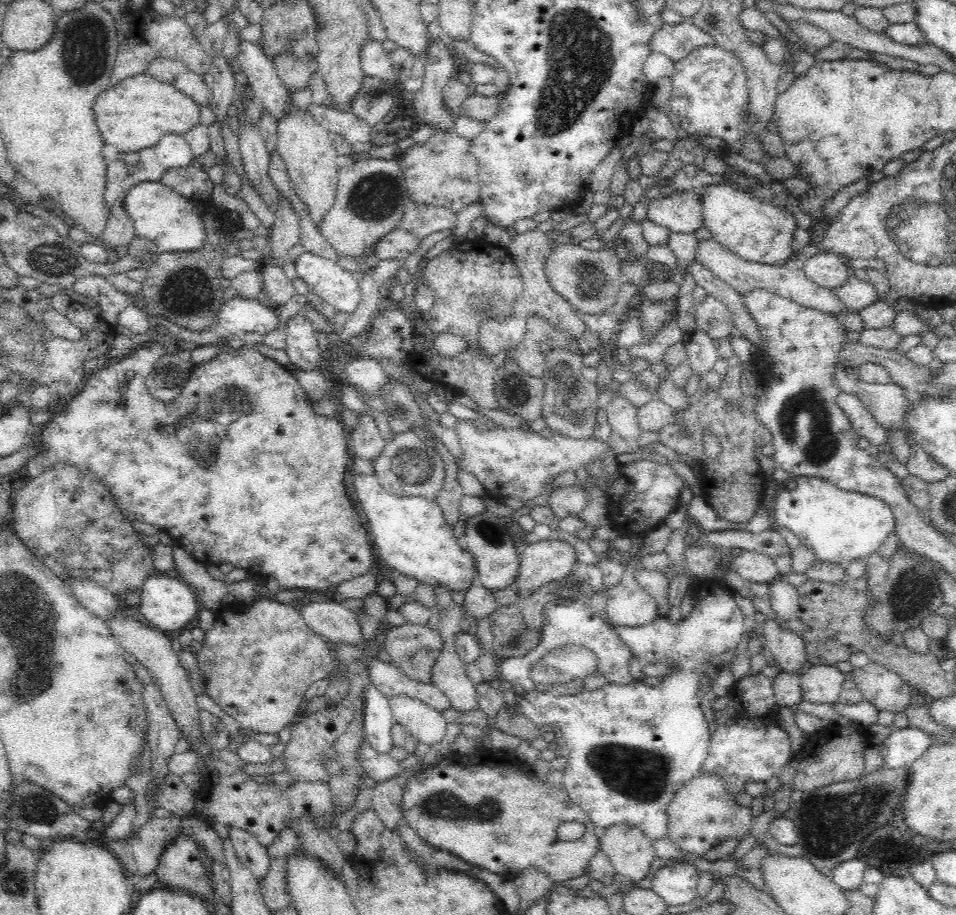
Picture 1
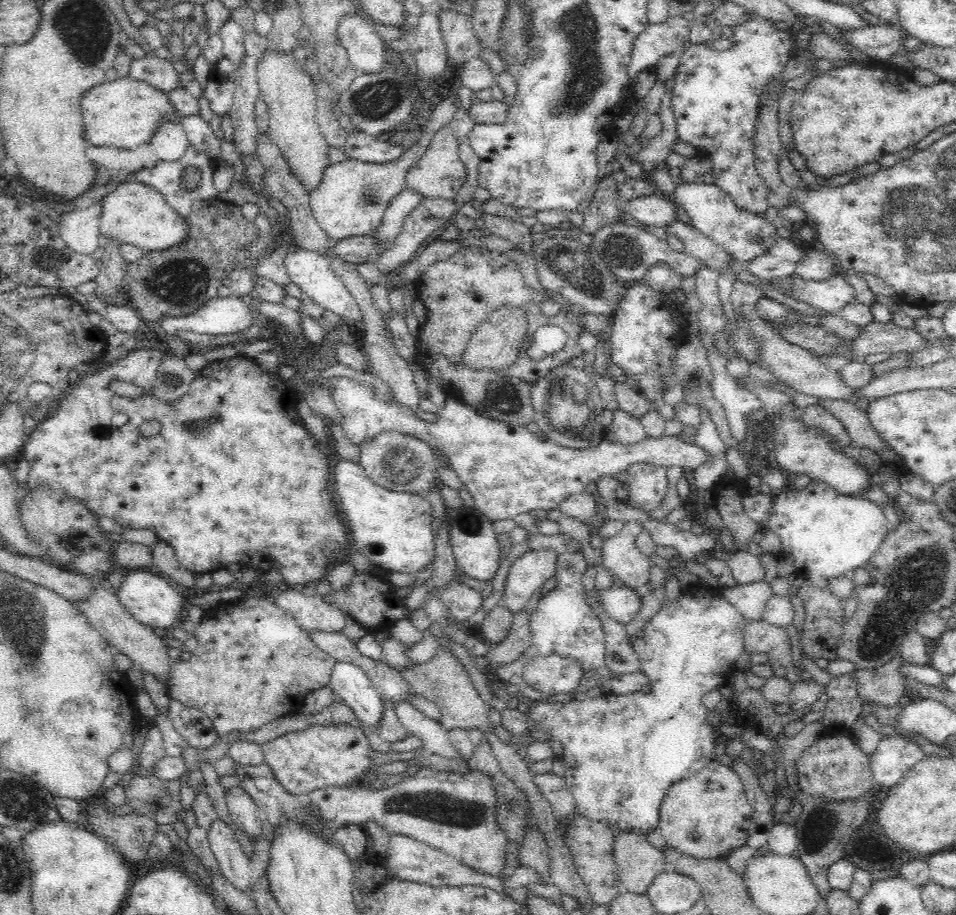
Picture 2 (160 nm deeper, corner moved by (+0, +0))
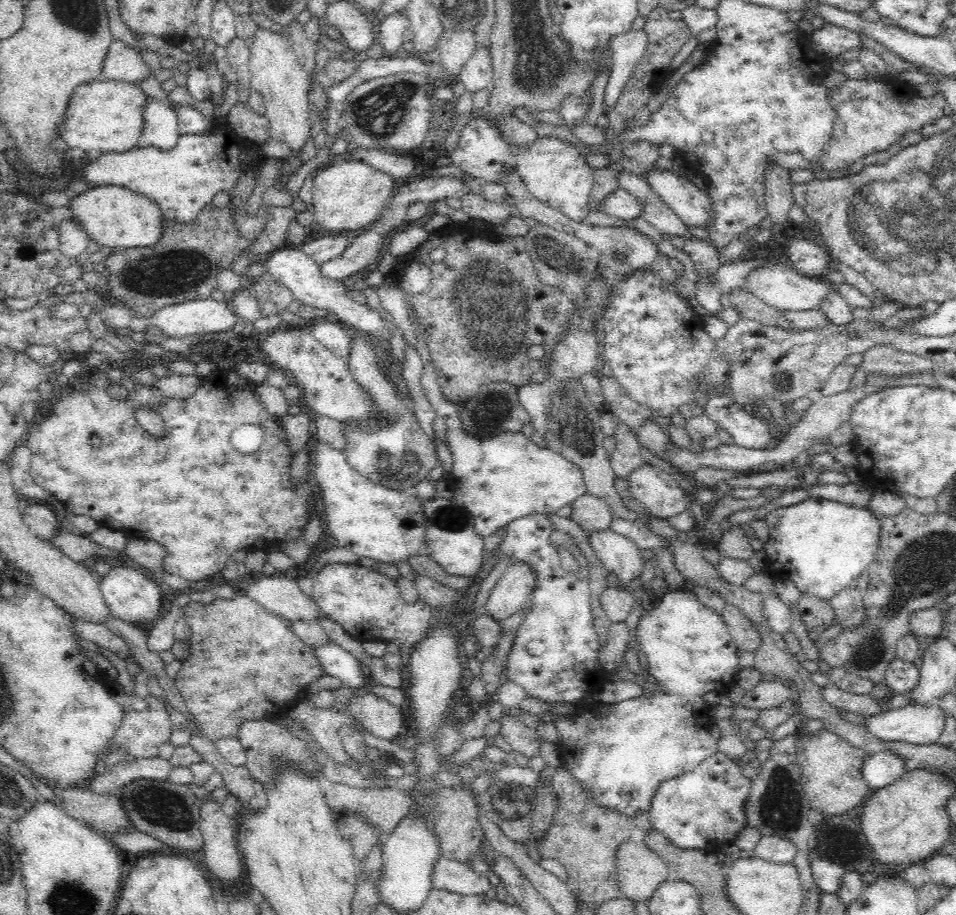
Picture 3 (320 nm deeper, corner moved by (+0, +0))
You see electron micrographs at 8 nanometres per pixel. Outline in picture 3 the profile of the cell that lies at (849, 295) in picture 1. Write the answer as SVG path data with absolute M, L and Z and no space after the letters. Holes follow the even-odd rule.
M766 264L750 270L744 278L742 287L764 304L780 309L781 311L804 311L816 309L816 306L822 302L822 298L832 291L831 284L823 277L813 278L798 272L796 269L786 267L783 264Z

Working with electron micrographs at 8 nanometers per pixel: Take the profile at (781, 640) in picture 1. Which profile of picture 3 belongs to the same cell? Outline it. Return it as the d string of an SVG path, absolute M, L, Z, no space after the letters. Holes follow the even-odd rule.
M726 604L723 612L723 622L736 644L738 651L754 651L760 645L761 639L748 617L732 604Z

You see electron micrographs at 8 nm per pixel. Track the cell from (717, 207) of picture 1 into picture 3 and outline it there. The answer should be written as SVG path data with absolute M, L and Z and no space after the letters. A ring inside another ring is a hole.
M656 166L652 171L642 174L642 178L686 227L705 228L711 222L710 197L686 177Z

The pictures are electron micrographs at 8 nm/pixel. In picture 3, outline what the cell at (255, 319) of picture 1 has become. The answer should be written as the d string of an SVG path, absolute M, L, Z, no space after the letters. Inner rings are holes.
M211 297L200 300L188 300L176 304L168 304L149 316L149 323L159 328L172 338L182 339L188 335L224 332L236 324L236 314L228 309L227 301L214 301Z

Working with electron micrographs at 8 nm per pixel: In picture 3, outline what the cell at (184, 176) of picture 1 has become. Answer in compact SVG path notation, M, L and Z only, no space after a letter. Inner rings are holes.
M214 121L208 133L178 134L176 146L171 150L150 146L136 147L122 153L102 153L100 157L84 164L80 180L91 182L94 187L122 186L140 193L160 207L164 218L182 224L194 222L202 209L212 205L216 193L228 193L229 206L235 218L233 222L239 234L253 242L268 226L269 207L260 204L256 212L251 214L243 206L235 206L231 200L239 178L250 169L248 160L252 158L252 152L260 153L261 148L238 136L227 122Z

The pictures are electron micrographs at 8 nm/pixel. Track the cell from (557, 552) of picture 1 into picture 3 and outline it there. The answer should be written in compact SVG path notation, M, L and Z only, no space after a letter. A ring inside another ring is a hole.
M512 564L502 574L484 605L486 616L498 622L513 616L528 602L536 585L536 574L526 564Z

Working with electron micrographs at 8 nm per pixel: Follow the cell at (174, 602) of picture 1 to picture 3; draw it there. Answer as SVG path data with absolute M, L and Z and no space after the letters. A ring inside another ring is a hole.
M111 568L104 577L98 577L99 590L112 616L126 623L150 626L158 620L162 608L162 593L157 581L144 577L134 568Z

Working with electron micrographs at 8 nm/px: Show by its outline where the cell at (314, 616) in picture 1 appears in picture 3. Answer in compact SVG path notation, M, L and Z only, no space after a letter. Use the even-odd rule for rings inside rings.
M284 576L255 578L244 591L247 598L260 604L264 610L288 621L314 621L322 613L316 602L300 591L296 582Z

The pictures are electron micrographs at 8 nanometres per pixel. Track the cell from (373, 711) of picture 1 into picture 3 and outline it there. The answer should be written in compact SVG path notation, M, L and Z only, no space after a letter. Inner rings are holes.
M331 639L322 644L314 644L311 648L323 674L340 678L344 687L362 688L360 695L367 692L365 670L351 652L344 650Z

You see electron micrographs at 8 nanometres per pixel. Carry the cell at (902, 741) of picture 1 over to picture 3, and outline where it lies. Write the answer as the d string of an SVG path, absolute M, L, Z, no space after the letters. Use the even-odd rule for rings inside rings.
M890 752L867 756L862 764L862 776L872 790L898 780L904 770L904 759Z

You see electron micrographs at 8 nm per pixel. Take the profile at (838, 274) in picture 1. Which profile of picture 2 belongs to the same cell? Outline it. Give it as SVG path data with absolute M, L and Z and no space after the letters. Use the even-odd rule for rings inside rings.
M818 245L808 248L800 262L796 264L795 275L804 280L824 280L836 272L834 270L834 257L829 255Z

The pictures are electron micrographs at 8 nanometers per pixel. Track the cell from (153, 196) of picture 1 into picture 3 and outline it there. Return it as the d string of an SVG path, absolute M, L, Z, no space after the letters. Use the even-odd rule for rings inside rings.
M112 185L92 186L90 190L75 196L69 201L67 213L83 227L91 242L114 249L156 244L163 236L163 220L166 219L152 199L146 199L128 188Z

